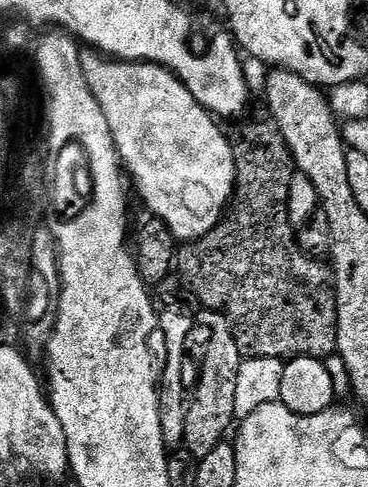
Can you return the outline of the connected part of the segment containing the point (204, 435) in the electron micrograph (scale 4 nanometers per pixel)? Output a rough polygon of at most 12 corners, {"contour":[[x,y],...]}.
{"contour":[[200,310],[211,327],[182,446],[197,461],[236,422],[237,349],[231,323]]}

